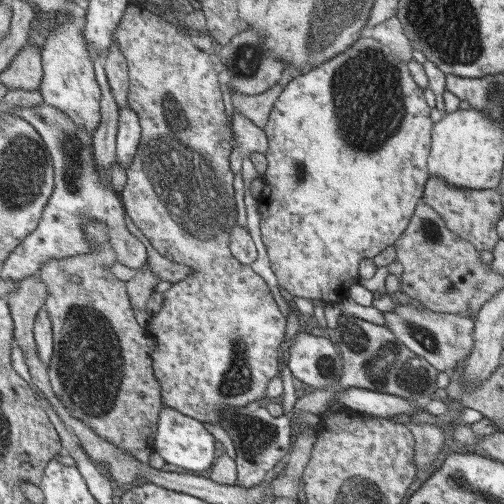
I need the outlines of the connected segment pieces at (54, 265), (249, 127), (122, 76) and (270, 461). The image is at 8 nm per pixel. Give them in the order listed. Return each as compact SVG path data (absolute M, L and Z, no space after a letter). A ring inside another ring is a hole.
M93 220L81 227L90 244L90 251L62 259L49 259L41 264L38 273L48 292L43 308L52 326L52 356L46 367L48 379L53 392L72 417L78 418L114 445L124 448L138 461L147 463L147 460L153 460L153 452L156 452L156 426L165 407L161 400L161 385L153 372L153 337L132 312L126 282L111 272L116 252L109 244L107 225ZM73 276L78 280L73 281Z
M233 114L231 126L235 140L233 148L233 174L240 172L243 157L251 153L265 153L267 151L267 138L264 130L255 126L245 116Z
M114 40L108 48L108 53L103 57L104 72L111 96L118 109L128 108L127 104L127 67L126 62Z
M225 407L223 410L218 410L218 414L218 423L227 432L236 452L234 461L237 478L233 485L243 488L259 485L263 476L287 454L287 450L290 450L290 415L282 414L275 418L261 408L261 416L257 420L257 418L249 418L247 414L243 414L243 407Z

